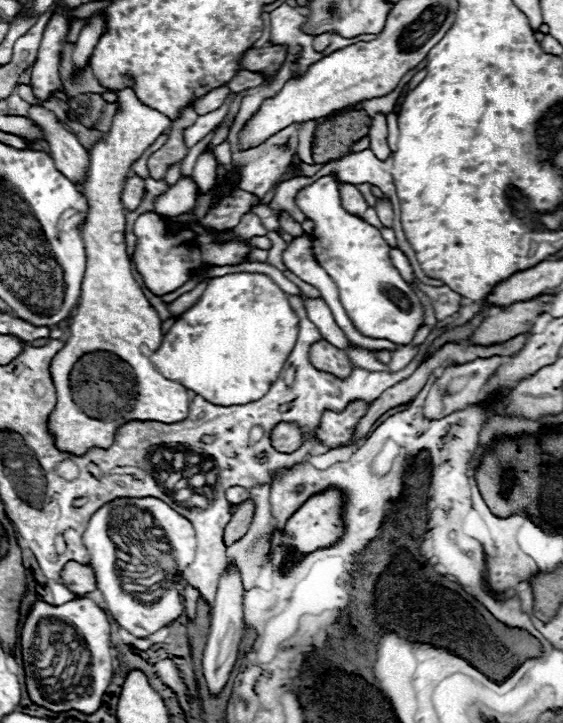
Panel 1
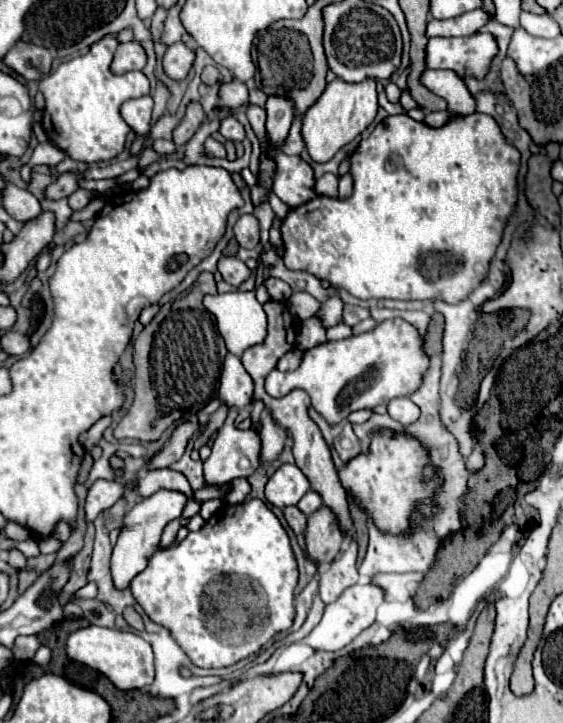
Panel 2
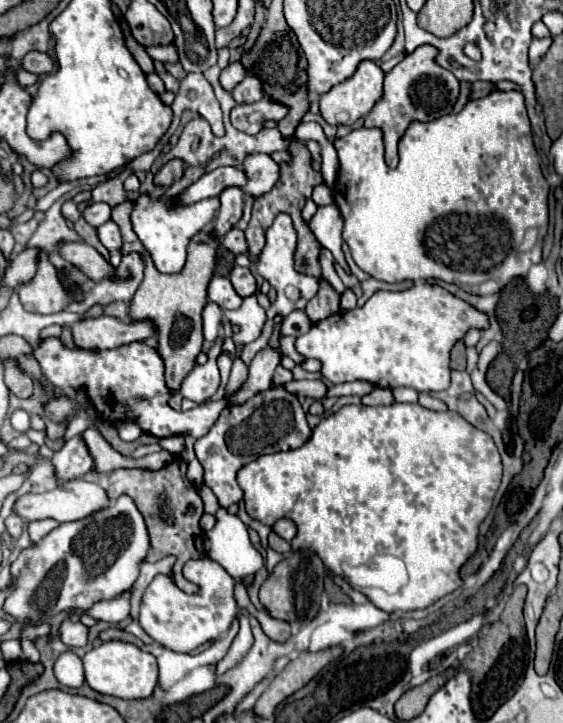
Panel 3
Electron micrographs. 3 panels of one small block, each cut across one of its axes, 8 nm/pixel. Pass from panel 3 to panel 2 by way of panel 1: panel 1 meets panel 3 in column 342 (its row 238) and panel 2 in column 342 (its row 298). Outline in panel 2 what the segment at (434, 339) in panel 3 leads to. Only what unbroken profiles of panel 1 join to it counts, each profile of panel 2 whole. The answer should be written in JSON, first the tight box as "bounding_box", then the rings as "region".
{"bounding_box":[265,318,428,426],"region":[[[392,318],[378,324],[372,332],[326,342],[304,352],[302,364],[294,372],[274,368],[266,378],[265,389],[274,398],[285,396],[295,388],[306,390],[316,412],[330,426],[336,426],[354,410],[372,410],[378,404],[388,404],[392,398],[410,396],[420,388],[426,368],[428,356],[422,350],[418,330],[402,318]]]}

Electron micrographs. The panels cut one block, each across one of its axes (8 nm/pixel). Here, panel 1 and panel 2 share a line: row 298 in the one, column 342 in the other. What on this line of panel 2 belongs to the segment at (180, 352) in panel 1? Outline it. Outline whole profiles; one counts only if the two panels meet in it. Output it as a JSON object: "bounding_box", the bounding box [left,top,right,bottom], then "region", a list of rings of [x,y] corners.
{"bounding_box":[280,114,520,304],"region":[[[396,114],[388,116],[384,122],[380,122],[370,138],[362,140],[358,150],[350,158],[350,174],[356,180],[356,188],[350,198],[340,200],[340,198],[328,198],[328,196],[316,196],[314,200],[300,204],[298,208],[290,208],[286,218],[280,222],[280,234],[284,242],[284,264],[286,268],[292,270],[302,270],[310,272],[318,280],[326,280],[332,286],[348,290],[352,296],[360,300],[370,300],[370,298],[394,298],[394,300],[444,300],[450,304],[456,304],[464,298],[468,298],[470,290],[476,288],[488,274],[488,264],[494,258],[496,246],[500,244],[502,230],[506,224],[506,218],[514,212],[516,208],[516,174],[520,168],[520,152],[512,148],[502,132],[496,120],[488,114],[470,114],[470,116],[456,116],[448,120],[442,128],[428,128],[422,122],[412,120],[408,114]]]}

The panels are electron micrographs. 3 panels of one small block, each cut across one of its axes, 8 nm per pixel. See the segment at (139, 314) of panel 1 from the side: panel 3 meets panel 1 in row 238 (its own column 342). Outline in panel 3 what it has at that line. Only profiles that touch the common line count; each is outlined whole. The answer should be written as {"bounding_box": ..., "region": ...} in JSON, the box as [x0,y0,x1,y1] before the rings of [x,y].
{"bounding_box":[320,60,384,126],"region":[[[370,60],[362,62],[352,78],[320,96],[322,118],[332,126],[354,124],[382,98],[382,82],[384,72],[380,66]]]}

